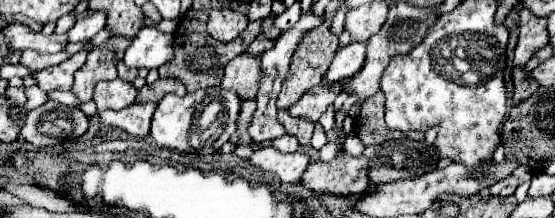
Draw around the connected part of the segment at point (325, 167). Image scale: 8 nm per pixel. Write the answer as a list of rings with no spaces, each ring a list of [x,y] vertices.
[[[342,154],[340,158],[334,158],[332,162],[314,162],[306,168],[302,174],[300,184],[312,192],[326,192],[334,196],[354,198],[370,186],[366,178],[368,160],[364,156],[352,158],[348,154]]]

